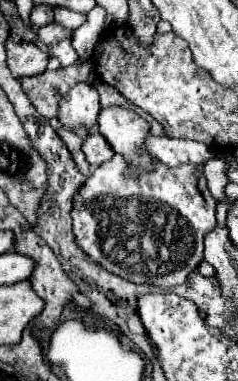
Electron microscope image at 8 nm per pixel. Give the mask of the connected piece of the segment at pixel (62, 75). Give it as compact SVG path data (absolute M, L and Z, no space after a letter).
M80 60L68 68L62 68L58 72L44 70L36 76L18 78L28 100L44 118L56 118L58 116L58 102L64 96L64 89L70 89L81 81L93 79L91 62Z

